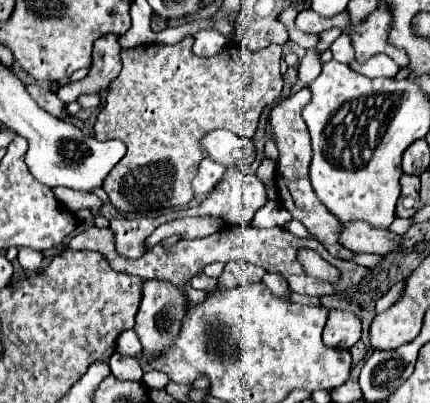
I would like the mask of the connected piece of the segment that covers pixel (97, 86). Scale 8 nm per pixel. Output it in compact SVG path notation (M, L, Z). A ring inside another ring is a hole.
M108 34L94 42L92 50L92 68L90 74L74 84L64 84L56 90L56 96L62 102L74 102L82 92L100 92L106 90L108 84L120 74L120 52L122 46L118 44L118 36Z

